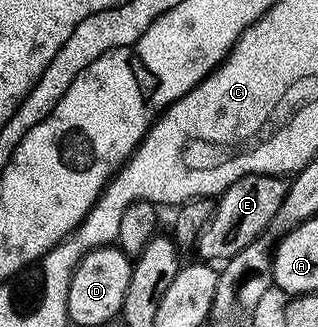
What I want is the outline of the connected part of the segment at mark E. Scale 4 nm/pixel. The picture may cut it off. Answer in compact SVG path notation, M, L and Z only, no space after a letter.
M245 173L236 179L227 189L221 190L215 203L215 213L202 230L199 231L196 252L206 263L219 257L225 263L230 258L240 255L248 243L252 243L272 223L276 211L280 211L280 203L284 203L284 195L288 195L289 180L285 176L272 173Z

